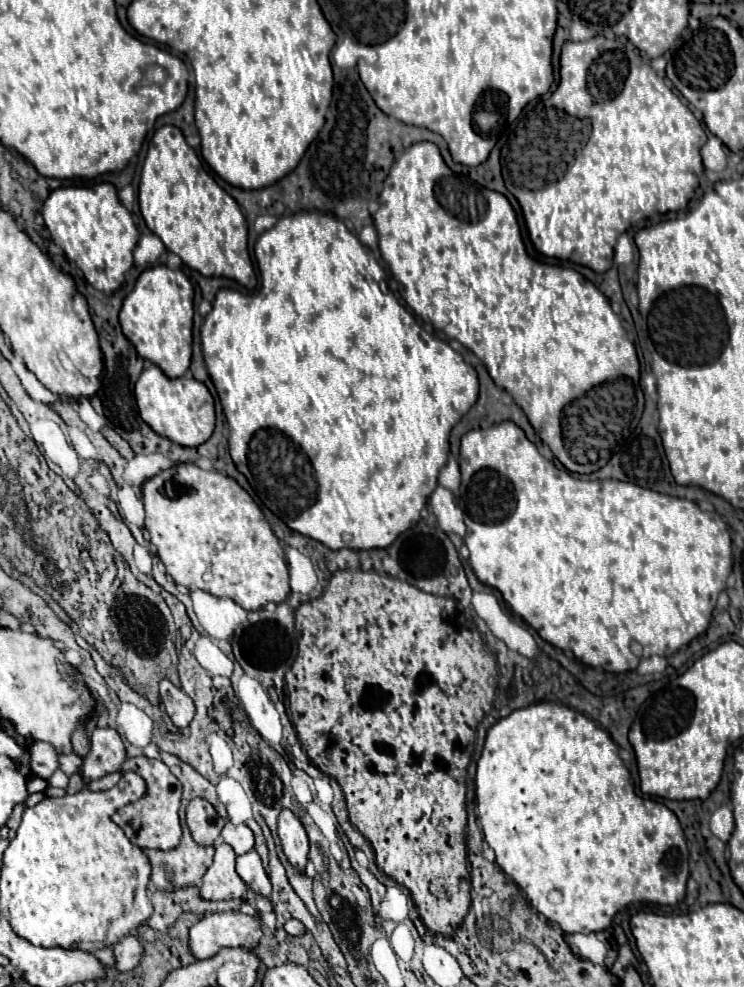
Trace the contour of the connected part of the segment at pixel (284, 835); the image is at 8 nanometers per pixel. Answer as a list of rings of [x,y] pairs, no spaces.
[[[282,810],[278,816],[278,836],[288,862],[298,872],[304,872],[308,862],[308,836],[300,820],[290,810]]]

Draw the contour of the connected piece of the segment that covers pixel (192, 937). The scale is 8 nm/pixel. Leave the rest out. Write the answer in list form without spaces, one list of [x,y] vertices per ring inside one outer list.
[[[214,912],[204,914],[190,932],[188,946],[194,958],[204,960],[222,948],[256,948],[262,930],[256,916],[242,912]]]

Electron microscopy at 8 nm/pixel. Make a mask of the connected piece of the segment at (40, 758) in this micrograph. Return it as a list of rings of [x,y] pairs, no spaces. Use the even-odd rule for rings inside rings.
[[[32,742],[28,746],[30,752],[30,768],[36,776],[48,780],[52,772],[58,768],[58,754],[48,742]]]

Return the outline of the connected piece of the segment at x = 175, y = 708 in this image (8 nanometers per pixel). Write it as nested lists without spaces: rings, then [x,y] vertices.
[[[168,680],[160,682],[160,704],[176,728],[186,728],[194,718],[194,702]]]

